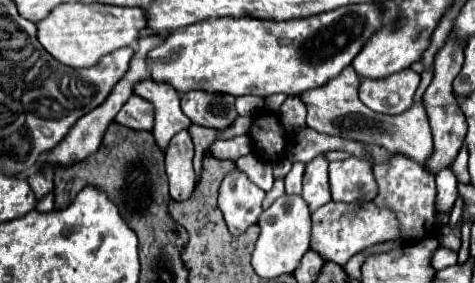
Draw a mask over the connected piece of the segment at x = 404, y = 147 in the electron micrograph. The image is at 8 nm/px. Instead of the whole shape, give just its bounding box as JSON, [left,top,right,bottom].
[300,65,432,163]

